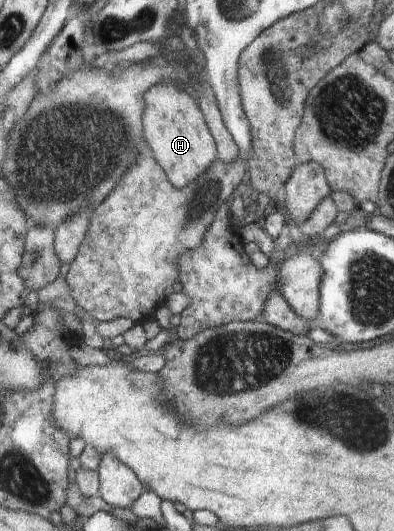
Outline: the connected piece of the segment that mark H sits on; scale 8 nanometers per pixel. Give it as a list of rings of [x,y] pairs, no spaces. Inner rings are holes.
[[[161,81],[145,94],[142,126],[145,126],[146,146],[175,187],[185,188],[210,170],[216,161],[216,142],[211,138],[210,127],[203,120],[201,111],[191,94],[185,92],[183,86],[177,86],[175,81]]]

